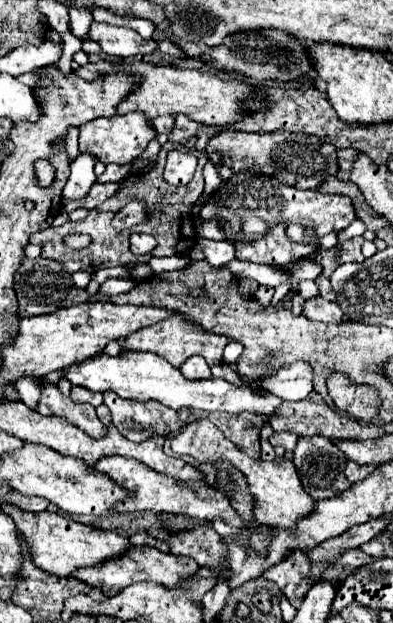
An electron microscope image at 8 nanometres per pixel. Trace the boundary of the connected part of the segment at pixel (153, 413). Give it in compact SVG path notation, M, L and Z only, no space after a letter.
M104 393L104 405L112 413L112 425L130 441L144 443L154 435L168 437L180 431L190 411L172 411L160 403L136 403Z

